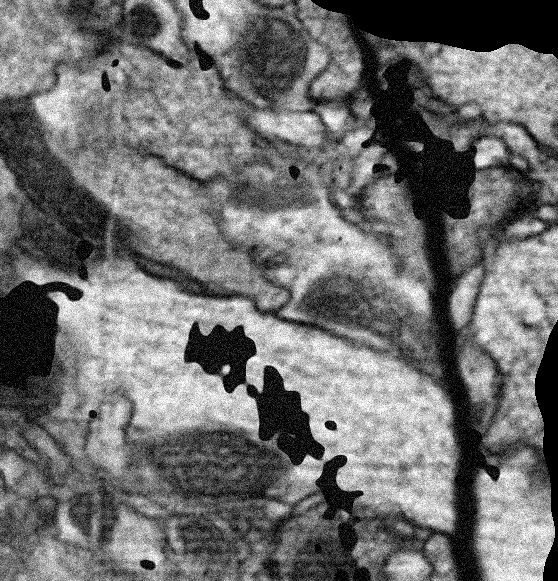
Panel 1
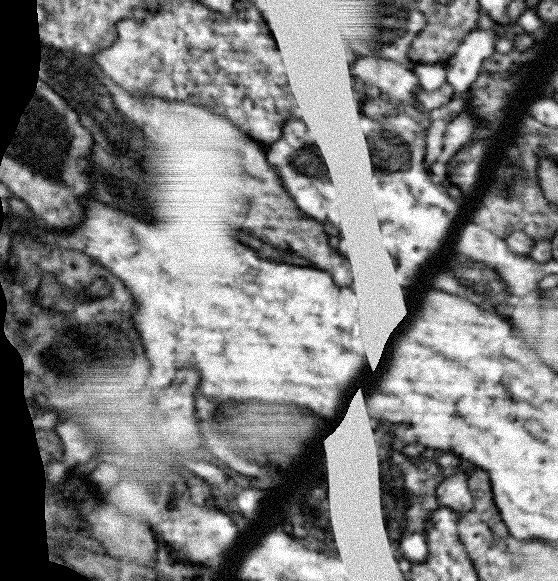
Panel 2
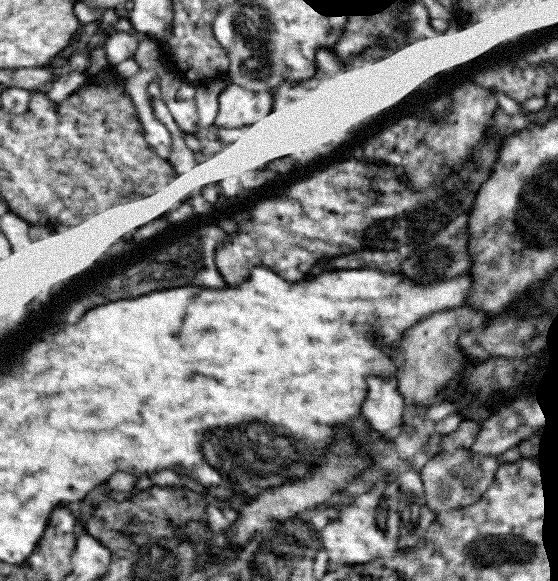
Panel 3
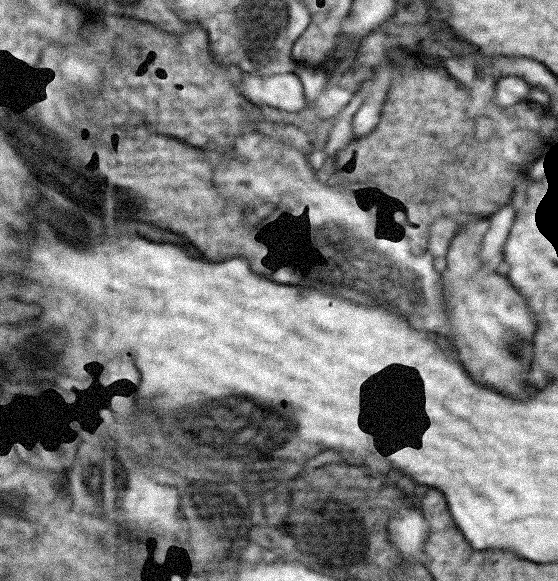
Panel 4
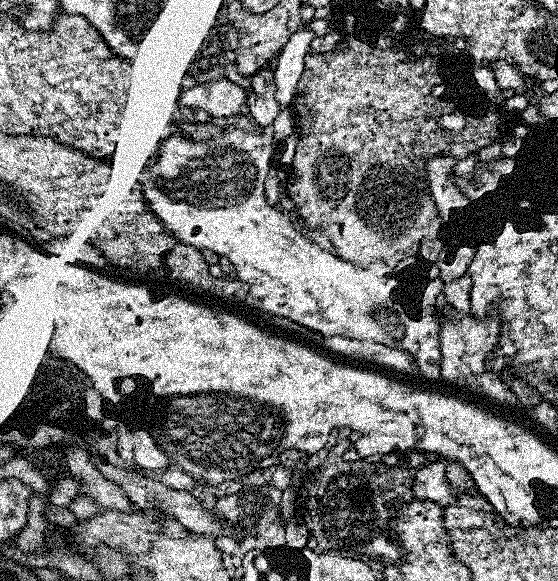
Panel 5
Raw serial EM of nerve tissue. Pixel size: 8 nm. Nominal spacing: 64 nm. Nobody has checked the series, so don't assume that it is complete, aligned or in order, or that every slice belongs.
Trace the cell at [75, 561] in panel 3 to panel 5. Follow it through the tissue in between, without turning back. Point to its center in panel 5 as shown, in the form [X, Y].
[431, 484]

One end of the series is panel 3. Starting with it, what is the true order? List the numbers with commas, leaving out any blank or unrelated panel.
3, 4, 1, 2, 5

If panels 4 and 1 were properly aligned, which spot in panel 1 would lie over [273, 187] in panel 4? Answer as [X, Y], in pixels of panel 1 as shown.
[291, 223]

